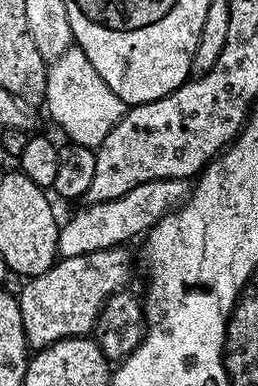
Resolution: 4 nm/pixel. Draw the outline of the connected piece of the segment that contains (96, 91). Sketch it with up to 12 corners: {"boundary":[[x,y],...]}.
{"boundary":[[86,52],[50,63],[46,111],[98,144],[125,109]]}

